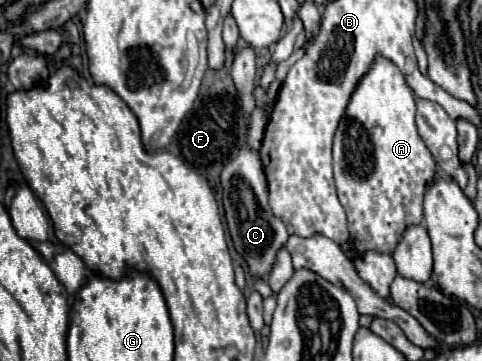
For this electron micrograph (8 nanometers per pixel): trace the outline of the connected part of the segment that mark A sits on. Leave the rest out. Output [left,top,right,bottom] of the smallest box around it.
[333,58,435,252]

